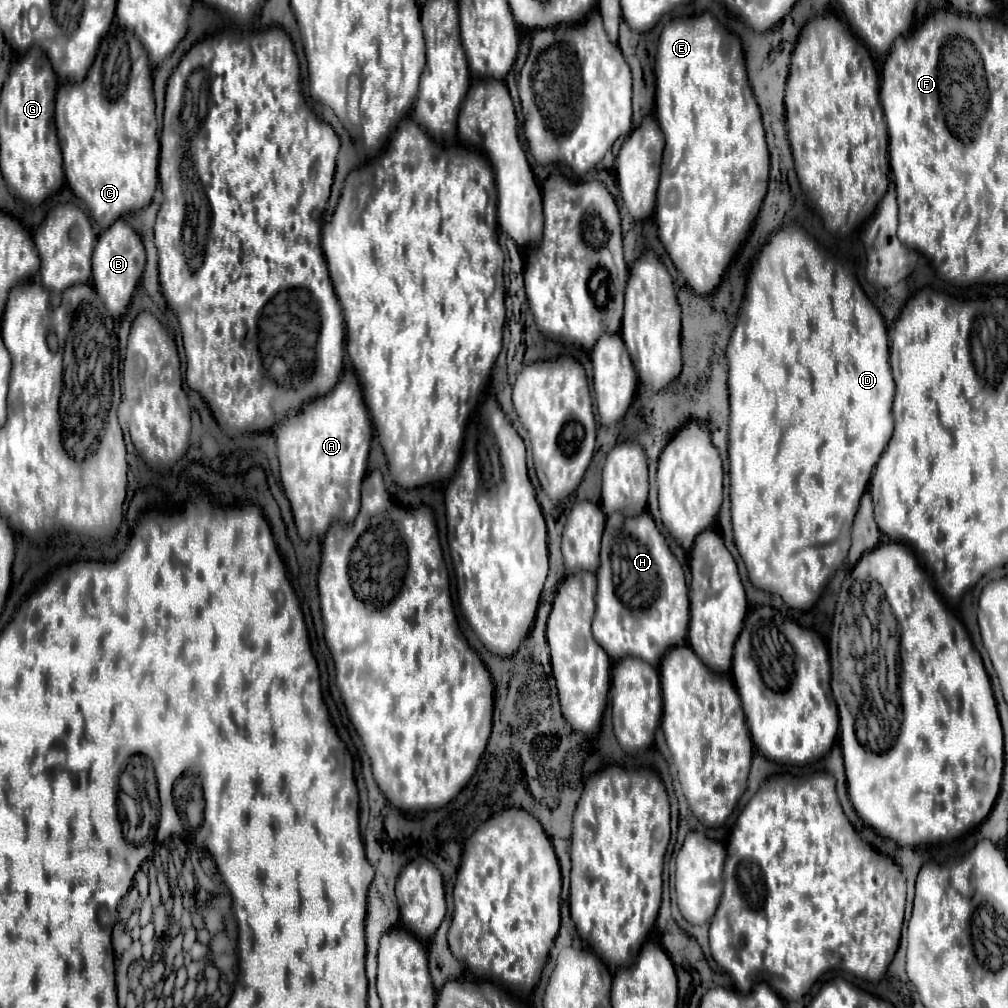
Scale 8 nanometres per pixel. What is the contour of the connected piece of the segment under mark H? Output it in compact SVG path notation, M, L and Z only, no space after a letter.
M614 512L614 516L606 518L606 532L602 536L602 552L596 580L596 616L592 622L592 634L612 660L634 656L652 666L658 666L668 648L686 642L690 602L684 570L672 554L650 512L640 512L638 516L622 516L622 512Z

